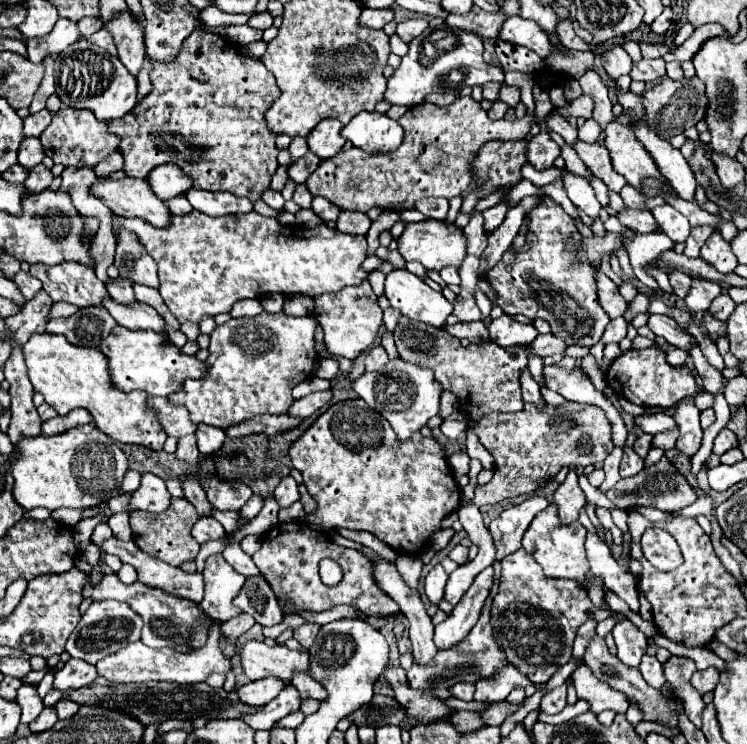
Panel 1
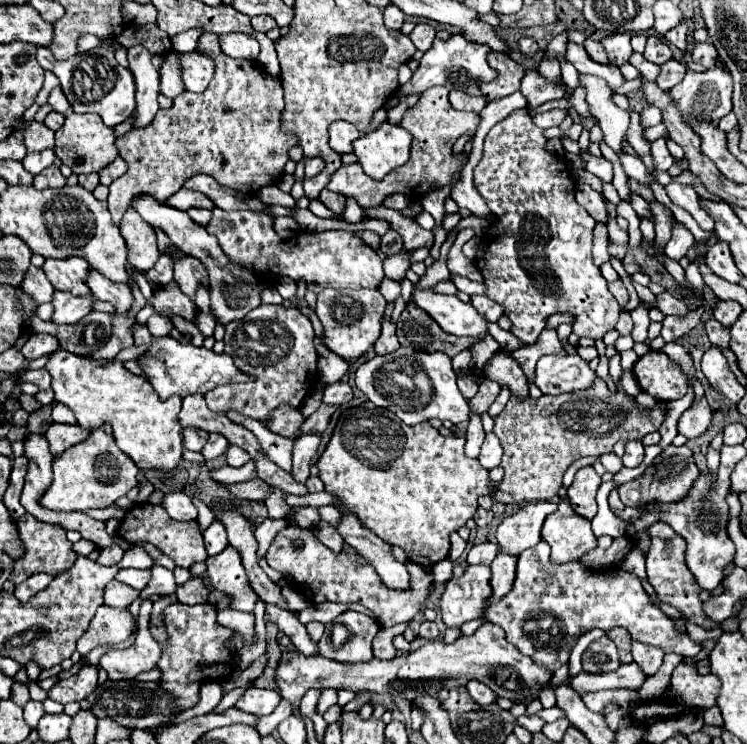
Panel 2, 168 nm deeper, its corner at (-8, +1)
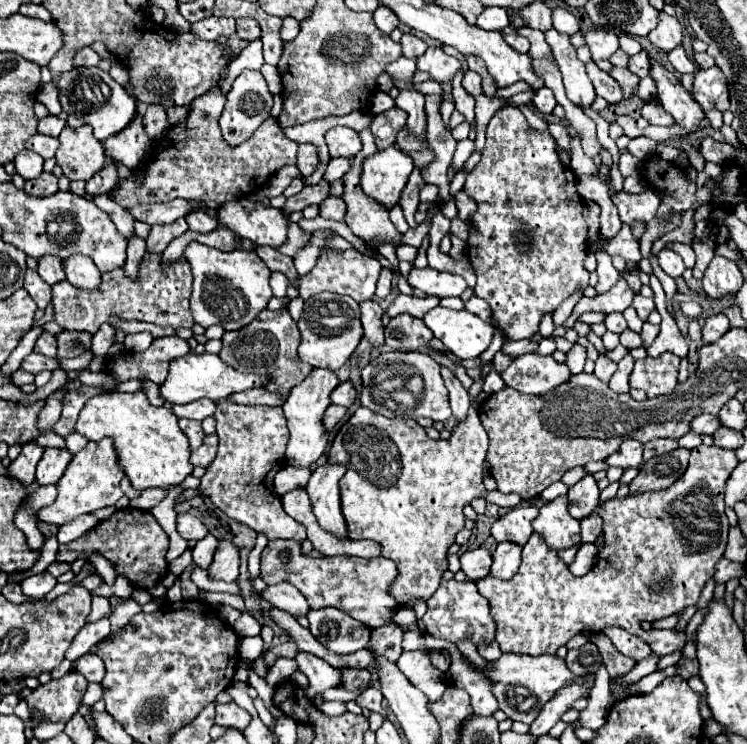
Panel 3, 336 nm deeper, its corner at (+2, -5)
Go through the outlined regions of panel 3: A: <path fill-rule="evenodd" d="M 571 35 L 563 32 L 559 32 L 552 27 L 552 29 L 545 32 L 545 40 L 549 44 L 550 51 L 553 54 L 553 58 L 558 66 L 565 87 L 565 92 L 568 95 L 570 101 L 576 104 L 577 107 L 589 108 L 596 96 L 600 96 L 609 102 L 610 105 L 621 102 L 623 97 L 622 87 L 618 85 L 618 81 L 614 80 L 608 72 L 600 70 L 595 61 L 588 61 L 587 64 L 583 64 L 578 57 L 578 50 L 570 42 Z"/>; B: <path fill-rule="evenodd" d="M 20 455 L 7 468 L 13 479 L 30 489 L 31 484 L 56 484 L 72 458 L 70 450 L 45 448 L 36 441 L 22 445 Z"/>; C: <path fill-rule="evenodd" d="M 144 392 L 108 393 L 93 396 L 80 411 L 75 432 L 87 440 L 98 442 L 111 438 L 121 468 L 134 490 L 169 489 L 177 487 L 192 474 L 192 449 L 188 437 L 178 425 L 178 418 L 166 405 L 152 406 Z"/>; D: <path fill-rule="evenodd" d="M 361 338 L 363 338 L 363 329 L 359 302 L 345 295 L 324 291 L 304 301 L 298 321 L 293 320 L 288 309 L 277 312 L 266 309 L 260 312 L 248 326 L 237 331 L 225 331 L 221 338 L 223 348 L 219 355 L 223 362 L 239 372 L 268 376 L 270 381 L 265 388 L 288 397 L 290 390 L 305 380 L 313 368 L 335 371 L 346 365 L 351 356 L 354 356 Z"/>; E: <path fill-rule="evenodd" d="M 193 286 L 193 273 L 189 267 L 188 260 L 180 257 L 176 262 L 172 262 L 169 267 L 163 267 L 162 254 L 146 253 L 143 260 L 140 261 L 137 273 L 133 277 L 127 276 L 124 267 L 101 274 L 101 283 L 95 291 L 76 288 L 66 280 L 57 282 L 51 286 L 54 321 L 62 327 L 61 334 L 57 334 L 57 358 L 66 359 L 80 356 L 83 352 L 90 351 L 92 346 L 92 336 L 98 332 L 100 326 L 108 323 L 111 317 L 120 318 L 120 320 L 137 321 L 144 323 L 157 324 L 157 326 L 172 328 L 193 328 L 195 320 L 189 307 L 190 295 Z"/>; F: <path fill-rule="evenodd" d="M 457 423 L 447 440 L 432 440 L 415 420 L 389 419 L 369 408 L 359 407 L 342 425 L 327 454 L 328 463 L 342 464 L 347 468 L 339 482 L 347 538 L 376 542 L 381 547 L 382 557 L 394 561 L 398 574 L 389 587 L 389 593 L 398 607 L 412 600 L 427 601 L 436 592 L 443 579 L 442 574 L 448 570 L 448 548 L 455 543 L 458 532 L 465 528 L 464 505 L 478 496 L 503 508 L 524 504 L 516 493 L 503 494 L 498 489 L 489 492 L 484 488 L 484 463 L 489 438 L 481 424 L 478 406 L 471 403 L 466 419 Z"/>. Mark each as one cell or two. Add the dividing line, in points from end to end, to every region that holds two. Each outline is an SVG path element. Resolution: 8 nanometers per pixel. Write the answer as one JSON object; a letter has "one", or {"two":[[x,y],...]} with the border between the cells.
{"A":{"two":[[585,65],[585,71],[596,95]]},"B":{"two":[[45,448],[36,464],[34,472],[35,482]]},"C":"one","D":{"two":[[297,321],[296,327],[299,332],[297,354],[302,361],[312,368]]},"E":{"two":[[63,330],[87,331],[93,334]]},"F":"one"}

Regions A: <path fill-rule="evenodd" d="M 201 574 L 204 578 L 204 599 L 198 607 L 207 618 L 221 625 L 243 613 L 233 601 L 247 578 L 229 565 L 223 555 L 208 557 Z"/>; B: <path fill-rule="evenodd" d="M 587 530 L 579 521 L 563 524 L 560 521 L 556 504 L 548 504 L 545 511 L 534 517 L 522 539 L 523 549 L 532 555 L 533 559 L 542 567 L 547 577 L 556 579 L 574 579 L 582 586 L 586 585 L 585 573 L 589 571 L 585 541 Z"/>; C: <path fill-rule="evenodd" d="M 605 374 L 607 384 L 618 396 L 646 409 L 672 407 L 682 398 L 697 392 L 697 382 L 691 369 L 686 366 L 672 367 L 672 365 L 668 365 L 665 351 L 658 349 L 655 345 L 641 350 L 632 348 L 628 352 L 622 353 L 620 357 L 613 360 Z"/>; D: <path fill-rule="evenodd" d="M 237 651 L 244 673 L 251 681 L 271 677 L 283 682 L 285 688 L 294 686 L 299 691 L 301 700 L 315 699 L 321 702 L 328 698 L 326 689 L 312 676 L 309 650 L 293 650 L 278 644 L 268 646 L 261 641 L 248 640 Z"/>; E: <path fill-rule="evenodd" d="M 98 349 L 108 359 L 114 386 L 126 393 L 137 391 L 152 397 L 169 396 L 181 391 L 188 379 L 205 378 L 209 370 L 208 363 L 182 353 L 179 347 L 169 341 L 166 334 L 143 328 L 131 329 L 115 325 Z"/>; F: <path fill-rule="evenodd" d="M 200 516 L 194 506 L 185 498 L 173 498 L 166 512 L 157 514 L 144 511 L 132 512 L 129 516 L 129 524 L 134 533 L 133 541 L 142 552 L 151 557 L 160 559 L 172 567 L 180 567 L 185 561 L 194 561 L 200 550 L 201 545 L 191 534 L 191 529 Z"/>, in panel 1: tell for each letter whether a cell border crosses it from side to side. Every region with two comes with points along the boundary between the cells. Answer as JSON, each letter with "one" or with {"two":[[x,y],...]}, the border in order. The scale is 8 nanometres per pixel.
{"A":"one","B":"one","C":"one","D":{"two":[[311,674],[296,673],[292,677],[293,685]]},"E":"one","F":"one"}

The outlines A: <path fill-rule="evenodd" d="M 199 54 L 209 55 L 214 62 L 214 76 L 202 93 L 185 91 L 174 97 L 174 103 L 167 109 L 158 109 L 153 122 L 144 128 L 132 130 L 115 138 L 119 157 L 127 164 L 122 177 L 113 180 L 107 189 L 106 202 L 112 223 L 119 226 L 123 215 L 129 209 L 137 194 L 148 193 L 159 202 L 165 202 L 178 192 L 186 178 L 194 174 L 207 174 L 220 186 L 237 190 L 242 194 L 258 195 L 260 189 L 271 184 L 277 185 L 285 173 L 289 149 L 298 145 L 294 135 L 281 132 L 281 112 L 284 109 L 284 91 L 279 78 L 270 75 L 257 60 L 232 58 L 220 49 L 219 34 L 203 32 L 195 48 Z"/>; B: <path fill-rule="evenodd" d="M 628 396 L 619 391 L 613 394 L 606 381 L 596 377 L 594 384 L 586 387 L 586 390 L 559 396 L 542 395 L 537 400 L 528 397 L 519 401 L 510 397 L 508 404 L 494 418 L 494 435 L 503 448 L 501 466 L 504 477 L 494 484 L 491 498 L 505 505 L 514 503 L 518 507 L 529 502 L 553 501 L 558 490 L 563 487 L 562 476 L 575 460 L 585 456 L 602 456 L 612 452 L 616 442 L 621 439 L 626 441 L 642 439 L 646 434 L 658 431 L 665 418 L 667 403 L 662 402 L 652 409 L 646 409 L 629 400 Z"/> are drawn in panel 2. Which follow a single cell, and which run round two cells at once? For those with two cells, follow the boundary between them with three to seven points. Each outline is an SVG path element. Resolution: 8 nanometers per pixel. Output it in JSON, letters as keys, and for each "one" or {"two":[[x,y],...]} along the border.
{"A":"one","B":"one"}

